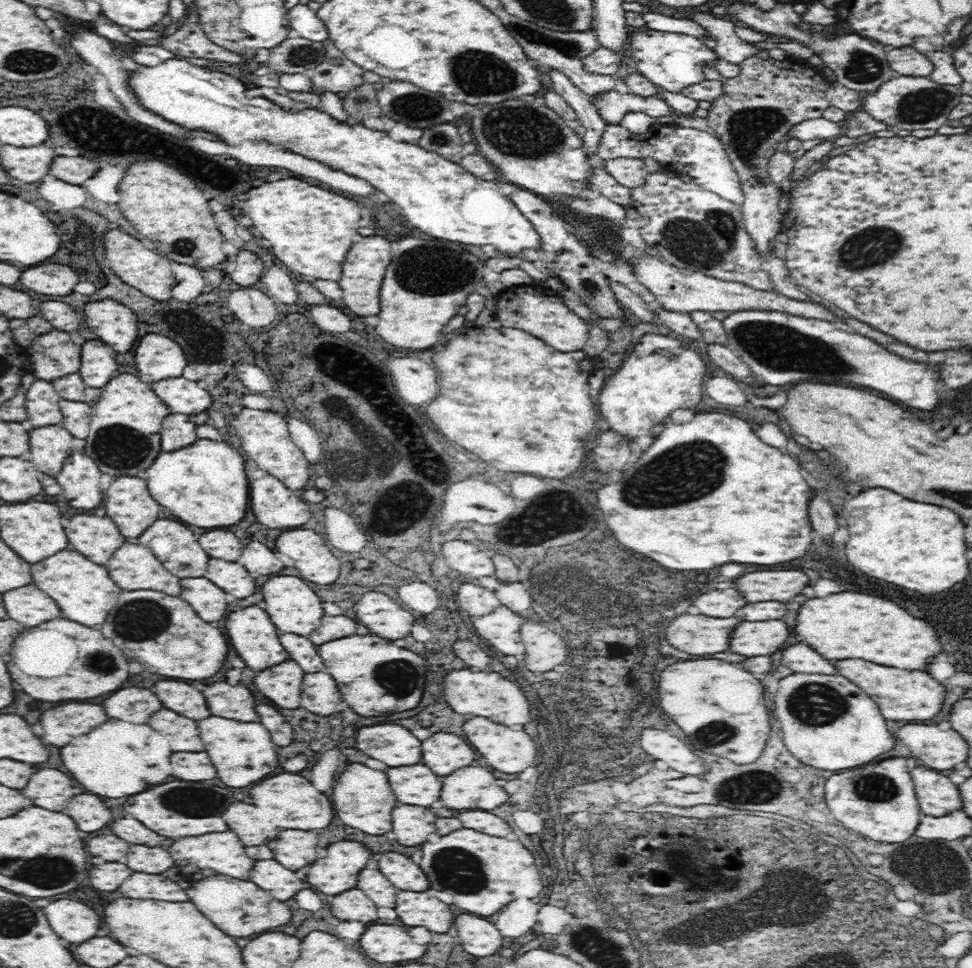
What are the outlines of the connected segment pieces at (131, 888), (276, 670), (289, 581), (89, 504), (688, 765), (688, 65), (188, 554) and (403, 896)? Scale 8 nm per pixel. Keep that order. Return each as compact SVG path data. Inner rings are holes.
M134 872L118 890L124 898L134 900L166 900L166 902L188 902L186 890L182 890L176 882L164 878L162 874L146 874Z
M286 660L256 674L256 688L280 710L300 710L302 708L302 682L304 670L298 662Z
M288 574L288 576L274 576L270 578L264 588L262 588L264 600L266 600L266 612L270 614L274 626L280 632L290 632L298 636L310 636L314 630L320 628L324 612L322 612L322 602L314 594L314 590L304 582L298 574Z
M70 454L64 468L58 472L58 484L64 490L72 508L92 510L104 502L104 492L100 490L100 468L92 458L84 454Z
M646 728L642 730L642 750L656 760L664 760L668 768L682 774L702 774L708 772L706 762L700 756L694 756L680 738L670 736L664 730Z
M634 30L634 36L628 40L630 42L630 50L628 56L634 58L634 66L638 70L638 74L646 76L652 84L656 84L656 88L674 92L674 94L684 94L684 90L688 86L700 84L702 80L706 80L704 76L704 64L712 64L716 66L716 62L720 60L716 56L714 50L710 50L708 46L704 46L704 42L696 36L688 36L688 34L674 34L674 32L660 32L660 30Z
M160 516L142 536L138 536L134 540L136 544L140 546L146 546L150 548L158 560L164 564L164 568L168 572L172 572L174 576L178 576L180 580L184 578L200 578L200 576L206 576L206 568L208 568L208 560L210 556L206 554L206 550L202 548L202 544L194 538L194 534L190 532L190 528L182 522L178 522L176 518L170 518L170 516Z
M398 892L396 912L406 926L424 926L436 934L444 934L452 924L456 924L452 916L456 908L446 906L428 892Z

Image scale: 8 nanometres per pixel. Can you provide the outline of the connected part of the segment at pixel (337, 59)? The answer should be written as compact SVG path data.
M326 40L322 44L326 46L326 60L310 72L310 78L314 84L314 94L320 96L326 90L332 90L334 94L352 92L358 86L362 86L366 70L362 66L354 64L330 40Z

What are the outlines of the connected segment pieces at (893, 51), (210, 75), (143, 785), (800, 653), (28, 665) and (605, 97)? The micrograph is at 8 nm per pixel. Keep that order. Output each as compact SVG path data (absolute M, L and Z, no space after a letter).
M890 48L886 50L888 64L896 72L896 76L912 76L912 78L930 78L934 72L932 60L916 48Z
M166 60L154 68L138 66L130 86L142 106L170 122L212 132L228 144L242 140L284 144L296 154L364 178L374 188L388 194L390 200L402 208L408 222L434 238L472 244L476 250L492 244L508 258L514 258L526 248L542 248L540 234L530 218L526 218L508 196L500 194L498 184L482 180L458 162L428 152L418 144L398 142L388 132L370 130L352 120L342 124L316 108L292 114L264 98L248 100L244 96L248 88L240 80L222 72L208 72L184 60Z
M110 718L88 736L74 738L60 750L64 766L70 774L92 794L106 798L122 798L148 790L154 784L166 782L170 776L170 746L160 732L154 732L146 724L128 724Z
M806 644L790 646L782 652L782 664L790 668L792 672L804 672L804 674L836 674L834 662L818 656L814 648Z
M56 618L24 630L6 658L8 672L22 690L42 702L90 700L122 688L128 678L128 660L122 650L98 628L88 628L68 618Z
M608 90L596 96L590 96L590 102L596 106L600 118L612 126L618 126L622 122L622 118L626 114L648 114L652 118L660 118L660 116L674 116L680 118L682 112L676 112L672 106L668 106L664 102L664 98L660 96L652 96L652 98L644 98L644 96L636 96L636 94L618 94L616 90Z

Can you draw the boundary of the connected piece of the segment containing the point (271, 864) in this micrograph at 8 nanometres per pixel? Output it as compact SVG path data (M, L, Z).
M260 860L256 862L250 880L258 884L262 890L270 892L276 900L290 900L294 894L302 888L310 888L308 882L302 882L296 878L292 870L286 870L280 862L276 860Z

